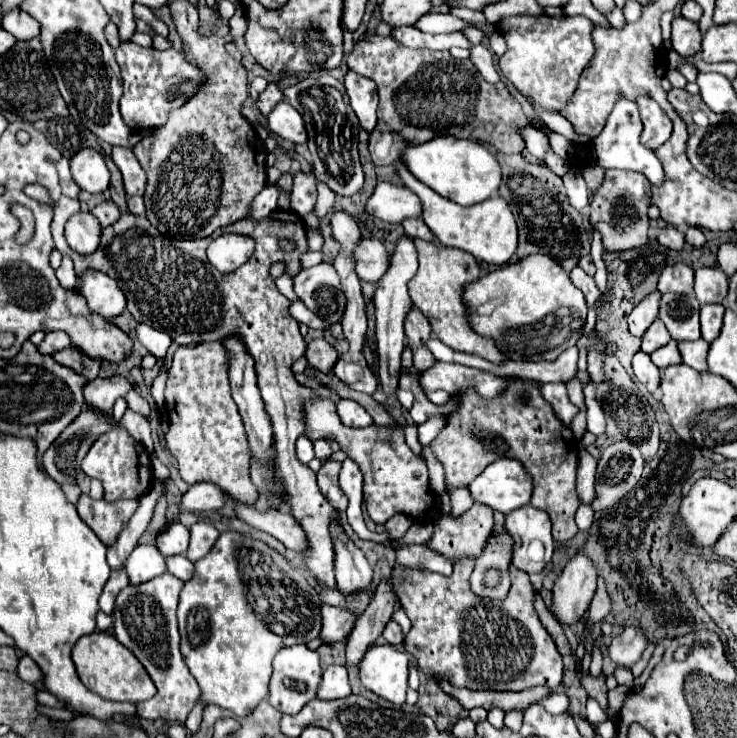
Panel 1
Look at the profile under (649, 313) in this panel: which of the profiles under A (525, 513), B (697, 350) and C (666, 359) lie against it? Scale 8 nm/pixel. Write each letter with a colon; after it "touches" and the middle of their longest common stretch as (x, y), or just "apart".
A: apart
B: apart
C: apart

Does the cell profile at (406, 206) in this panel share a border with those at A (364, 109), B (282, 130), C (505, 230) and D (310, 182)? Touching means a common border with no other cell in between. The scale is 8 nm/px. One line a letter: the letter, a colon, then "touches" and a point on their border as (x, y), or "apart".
A: apart
B: apart
C: touches (417, 196)
D: apart

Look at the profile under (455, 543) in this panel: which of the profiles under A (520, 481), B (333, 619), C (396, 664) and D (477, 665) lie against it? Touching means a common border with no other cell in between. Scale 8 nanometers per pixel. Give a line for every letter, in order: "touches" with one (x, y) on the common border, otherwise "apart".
A: touches (484, 505)
B: apart
C: apart
D: touches (464, 558)

